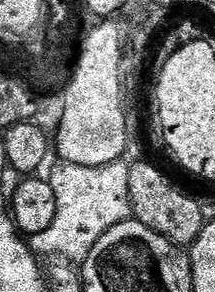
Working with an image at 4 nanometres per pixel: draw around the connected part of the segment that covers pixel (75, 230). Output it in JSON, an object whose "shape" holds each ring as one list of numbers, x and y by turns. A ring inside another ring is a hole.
{"shape":[[120,160,113,164,101,164,97,168,85,168,85,164,58,163,49,181,57,199,57,217,45,232,30,235,29,245,36,255,44,259,62,260,67,264,81,264,93,252,93,244,117,224,132,217,129,200,130,165]]}

